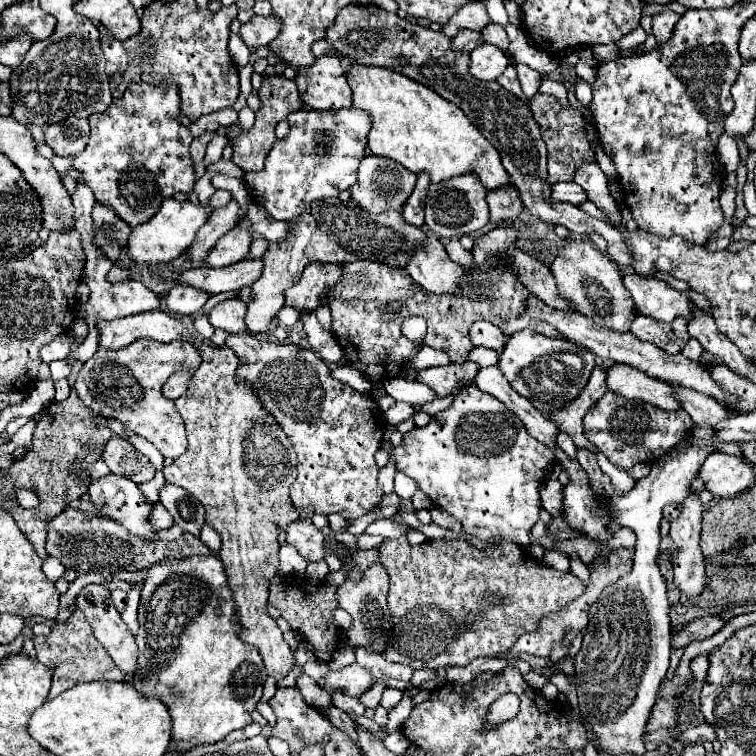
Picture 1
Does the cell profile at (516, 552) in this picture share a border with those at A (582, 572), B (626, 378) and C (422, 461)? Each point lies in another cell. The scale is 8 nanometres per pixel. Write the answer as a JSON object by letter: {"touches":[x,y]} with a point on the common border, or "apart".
{"A":{"touches":[578,578]},"B":"apart","C":{"touches":[511,541]}}

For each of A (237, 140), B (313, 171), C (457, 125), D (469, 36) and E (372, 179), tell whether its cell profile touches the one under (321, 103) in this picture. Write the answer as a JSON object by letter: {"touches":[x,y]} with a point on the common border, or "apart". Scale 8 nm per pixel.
{"A":{"touches":[299,93]},"B":{"touches":[327,109]},"C":{"touches":[348,82]},"D":"apart","E":"apart"}

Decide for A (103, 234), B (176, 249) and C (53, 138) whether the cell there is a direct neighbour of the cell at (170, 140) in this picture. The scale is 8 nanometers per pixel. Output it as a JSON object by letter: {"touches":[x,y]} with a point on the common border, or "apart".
{"A":{"touches":[115,214]},"B":{"touches":[154,214]},"C":{"touches":[88,138]}}

